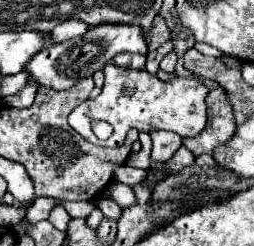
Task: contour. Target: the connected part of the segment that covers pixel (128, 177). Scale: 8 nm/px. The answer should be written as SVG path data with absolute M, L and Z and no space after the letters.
M129 165L117 167L117 169L115 169L115 175L113 175L115 181L125 183L125 185L129 185L129 187L137 185L143 177L145 177L145 171L143 171L143 169L133 169L133 167L129 167Z

